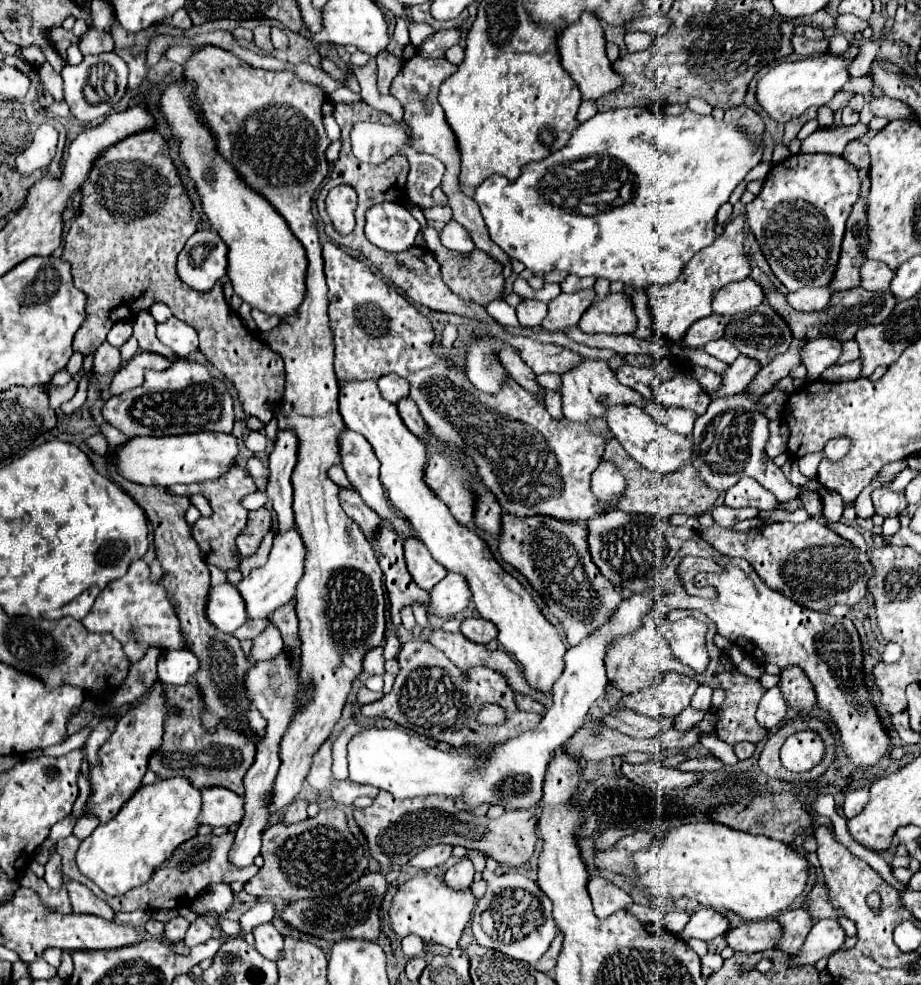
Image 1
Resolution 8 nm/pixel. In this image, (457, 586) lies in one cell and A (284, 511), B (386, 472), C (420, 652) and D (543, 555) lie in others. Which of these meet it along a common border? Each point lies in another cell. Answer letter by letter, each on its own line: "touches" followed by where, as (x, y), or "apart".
A: apart
B: touches (466, 581)
C: apart
D: apart

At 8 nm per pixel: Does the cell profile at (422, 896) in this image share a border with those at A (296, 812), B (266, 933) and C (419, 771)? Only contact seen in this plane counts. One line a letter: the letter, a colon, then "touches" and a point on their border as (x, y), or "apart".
A: apart
B: apart
C: apart

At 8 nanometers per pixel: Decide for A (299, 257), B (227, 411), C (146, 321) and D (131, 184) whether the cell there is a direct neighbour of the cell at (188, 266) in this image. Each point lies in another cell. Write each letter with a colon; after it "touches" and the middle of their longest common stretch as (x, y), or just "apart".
A: touches (225, 244)
B: apart
C: apart
D: touches (179, 275)

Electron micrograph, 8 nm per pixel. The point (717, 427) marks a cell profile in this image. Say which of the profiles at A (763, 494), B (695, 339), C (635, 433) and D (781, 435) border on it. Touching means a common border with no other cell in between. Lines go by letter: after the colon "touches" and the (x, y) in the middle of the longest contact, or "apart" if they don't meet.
A: touches (759, 484)
B: apart
C: touches (691, 449)
D: touches (767, 442)

